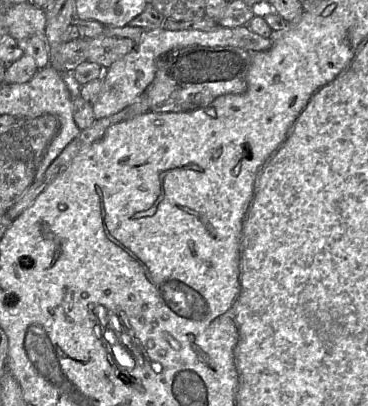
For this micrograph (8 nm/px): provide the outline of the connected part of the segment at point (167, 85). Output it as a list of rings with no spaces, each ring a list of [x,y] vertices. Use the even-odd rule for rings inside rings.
[[[192,45],[159,56],[154,80],[146,90],[149,111],[185,112],[205,107],[221,95],[245,92],[251,55],[239,47]]]

